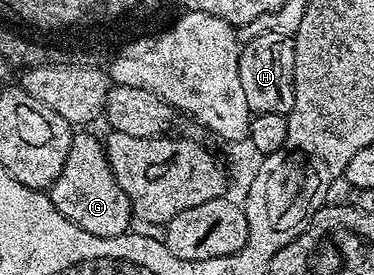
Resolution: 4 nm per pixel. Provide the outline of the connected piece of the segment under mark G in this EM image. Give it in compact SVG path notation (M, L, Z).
M89 131L74 132L67 163L63 163L59 179L55 179L47 192L59 215L71 219L71 223L83 227L83 231L91 231L91 235L100 237L118 237L129 232L133 208L109 167L102 138L85 132Z

